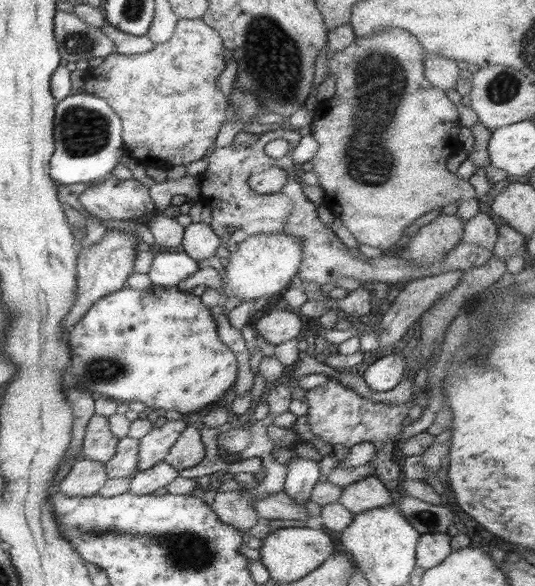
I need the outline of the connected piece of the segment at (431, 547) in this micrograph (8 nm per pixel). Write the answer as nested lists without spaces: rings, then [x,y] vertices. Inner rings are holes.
[[[447,533],[420,534],[415,547],[415,566],[428,570],[445,560],[452,551]]]

